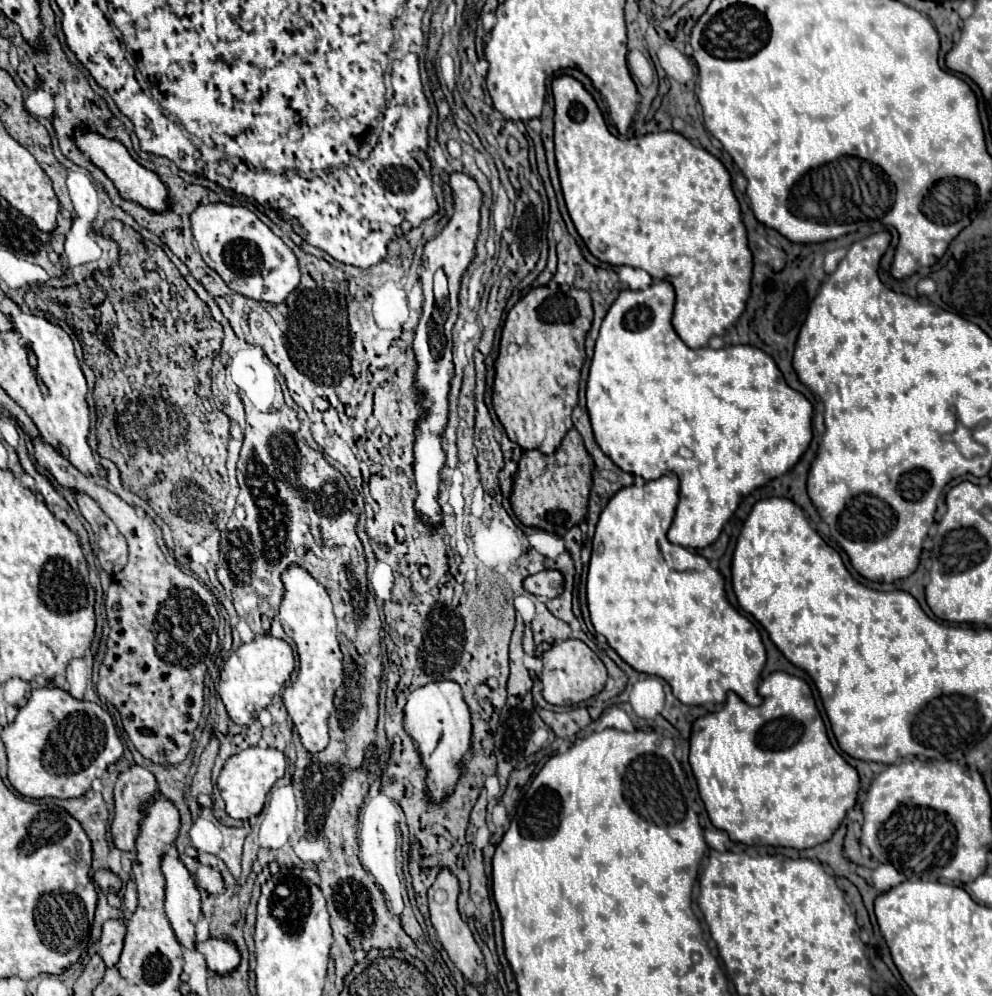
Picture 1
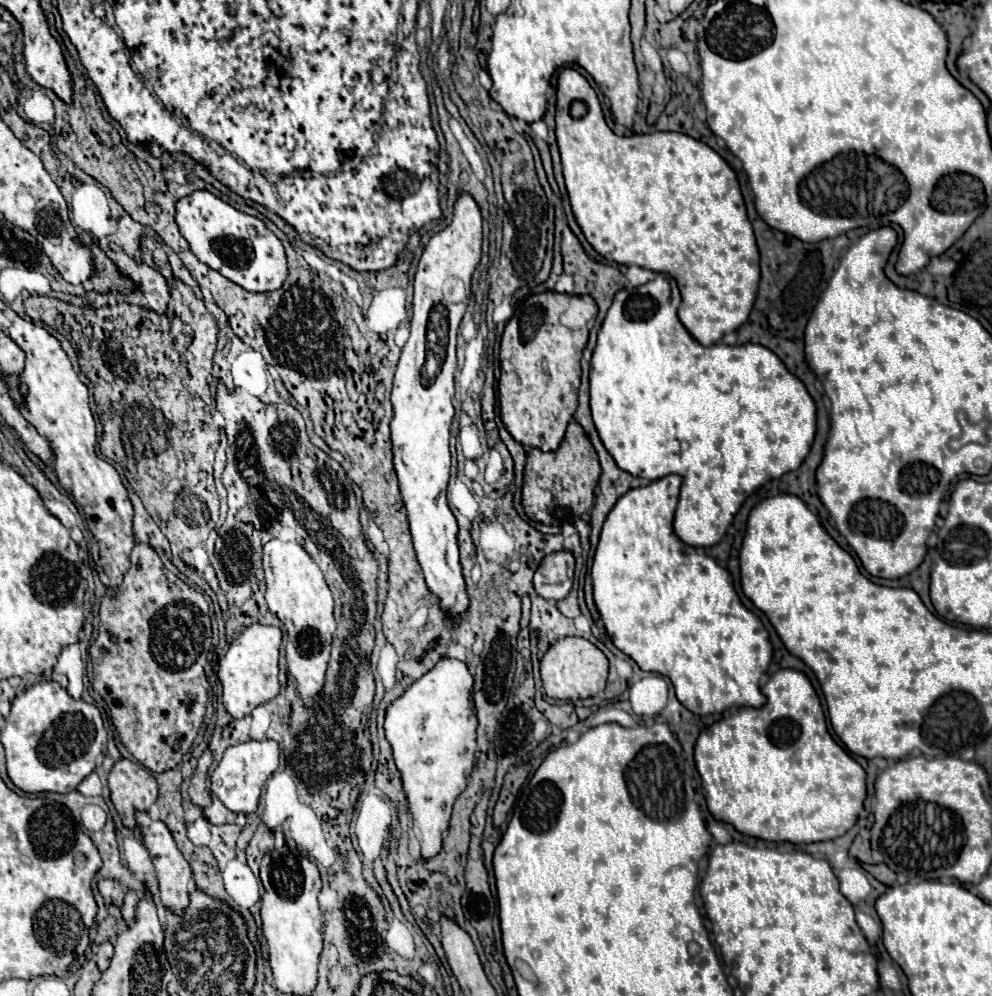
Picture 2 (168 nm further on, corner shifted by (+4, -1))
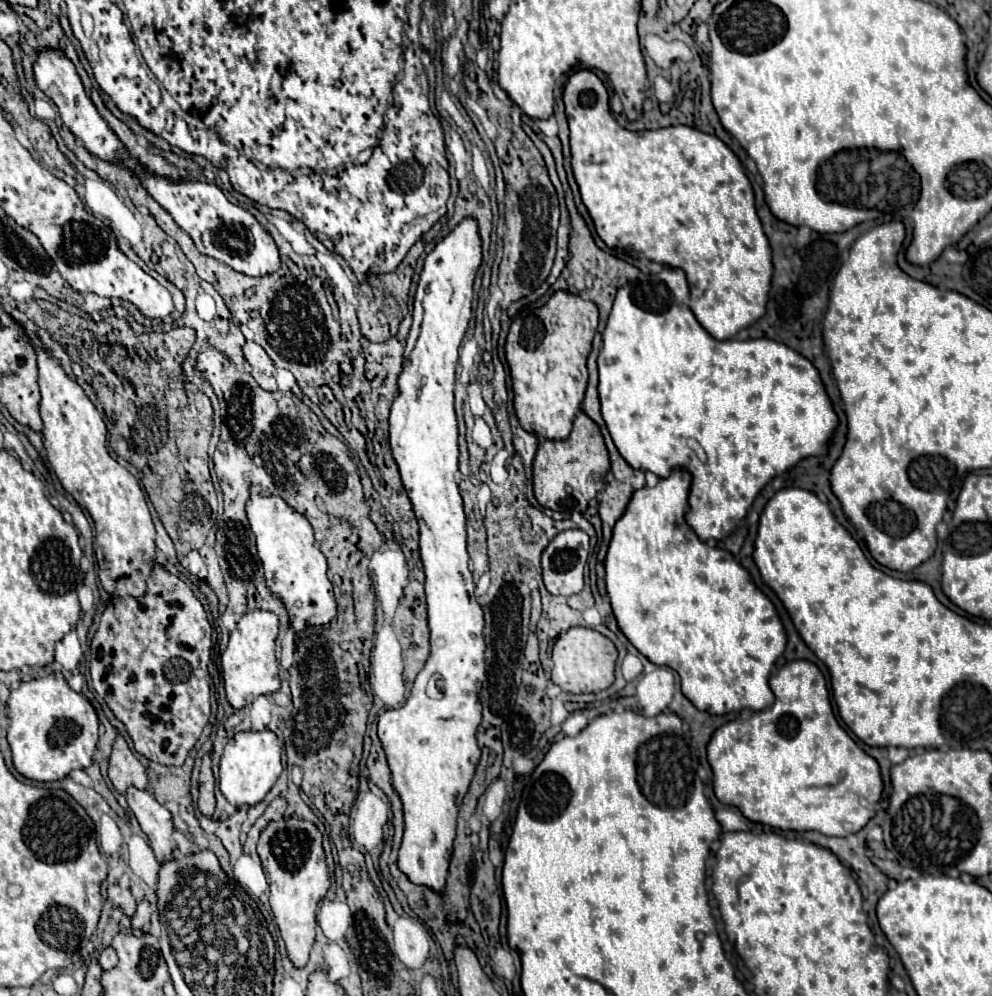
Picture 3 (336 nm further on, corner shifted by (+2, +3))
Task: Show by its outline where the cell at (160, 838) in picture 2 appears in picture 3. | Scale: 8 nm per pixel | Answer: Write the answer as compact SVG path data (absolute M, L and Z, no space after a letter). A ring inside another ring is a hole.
M128 787L126 801L130 811L136 815L142 831L148 835L148 841L156 853L156 859L170 859L176 849L176 841L172 837L172 815L166 807L162 807L154 795L146 789Z

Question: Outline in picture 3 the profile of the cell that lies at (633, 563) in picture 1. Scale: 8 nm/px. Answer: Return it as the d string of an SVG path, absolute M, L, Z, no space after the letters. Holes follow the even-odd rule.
M674 469L672 475L660 479L656 487L642 487L632 495L624 515L614 527L604 563L612 611L622 633L644 657L656 665L678 671L682 693L694 707L710 715L742 709L762 711L774 703L768 677L776 659L784 653L786 631L772 601L754 585L750 573L732 553L714 547L708 549L686 523L690 483L692 475L686 469Z

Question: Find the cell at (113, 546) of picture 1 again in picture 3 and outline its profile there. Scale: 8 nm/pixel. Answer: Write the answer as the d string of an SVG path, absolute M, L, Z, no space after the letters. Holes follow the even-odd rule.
M30 337L30 343L36 347L38 353L38 369L40 369L40 391L42 391L42 403L40 403L40 415L44 421L44 447L46 457L54 473L58 475L62 487L78 501L80 507L88 509L88 513L94 519L94 553L98 559L98 577L102 587L114 595L114 597L142 597L146 593L146 579L152 575L152 569L156 567L156 529L150 519L150 511L144 499L144 493L136 481L134 475L130 475L122 465L118 465L116 459L108 455L106 449L106 425L96 411L94 403L86 397L84 389L70 381L70 377L64 373L60 363L50 355L48 349L42 347L40 339Z

